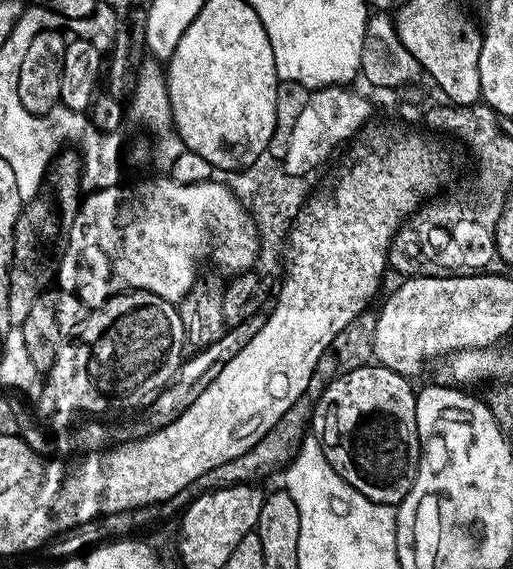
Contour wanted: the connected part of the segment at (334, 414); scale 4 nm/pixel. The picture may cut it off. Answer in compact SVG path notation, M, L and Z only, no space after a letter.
M379 364L354 368L335 378L318 394L312 411L311 433L324 448L326 460L362 496L395 507L410 492L420 466L420 433L416 419L417 391L407 377Z

